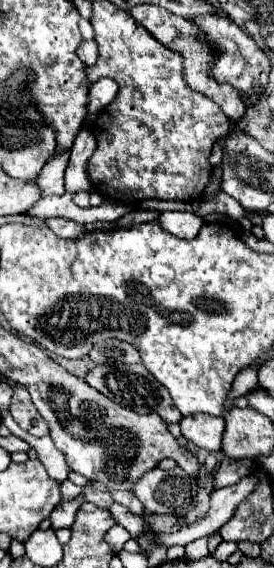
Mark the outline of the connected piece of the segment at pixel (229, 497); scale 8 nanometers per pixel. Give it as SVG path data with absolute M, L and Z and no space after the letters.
M252 474L252 476L246 476L244 480L240 480L238 484L214 490L210 496L210 510L206 512L206 516L198 518L190 526L182 526L178 532L158 534L156 544L164 546L164 548L186 546L198 538L212 536L216 530L220 530L232 518L236 506L254 490L256 484L258 484L258 476Z

